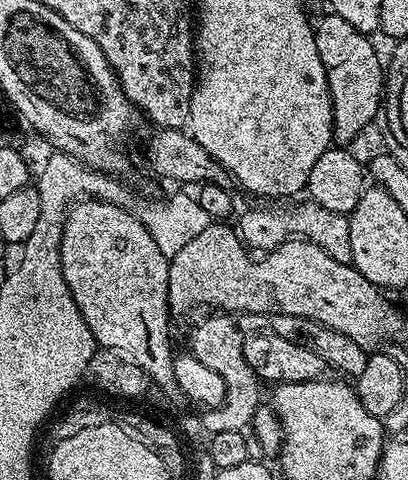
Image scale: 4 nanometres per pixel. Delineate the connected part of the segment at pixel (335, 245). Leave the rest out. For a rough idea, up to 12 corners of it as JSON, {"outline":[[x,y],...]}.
{"outline":[[310,201],[249,209],[237,232],[266,253],[304,238],[351,263],[348,216]]}

